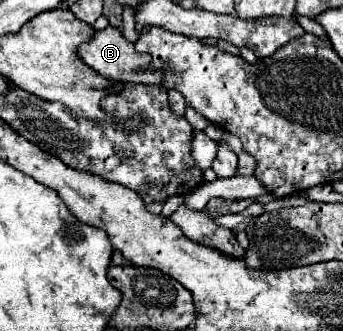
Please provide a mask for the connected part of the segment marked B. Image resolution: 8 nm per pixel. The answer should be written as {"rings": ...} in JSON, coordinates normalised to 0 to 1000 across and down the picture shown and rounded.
{"rings":[[[312,79],[306,91],[277,97],[271,121],[265,127],[248,127],[230,145],[230,169],[277,218],[289,218],[294,230],[312,230],[324,242],[341,242],[341,248],[417,248],[417,254],[464,254],[464,248],[475,248],[481,211],[440,218],[429,205],[434,199],[434,169],[394,157],[388,133],[341,85],[329,85],[329,79]]]}

